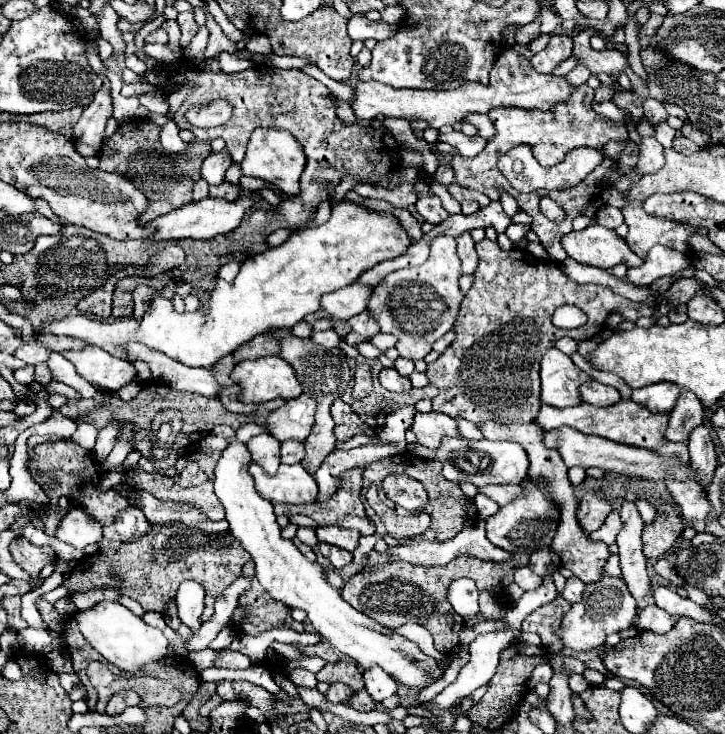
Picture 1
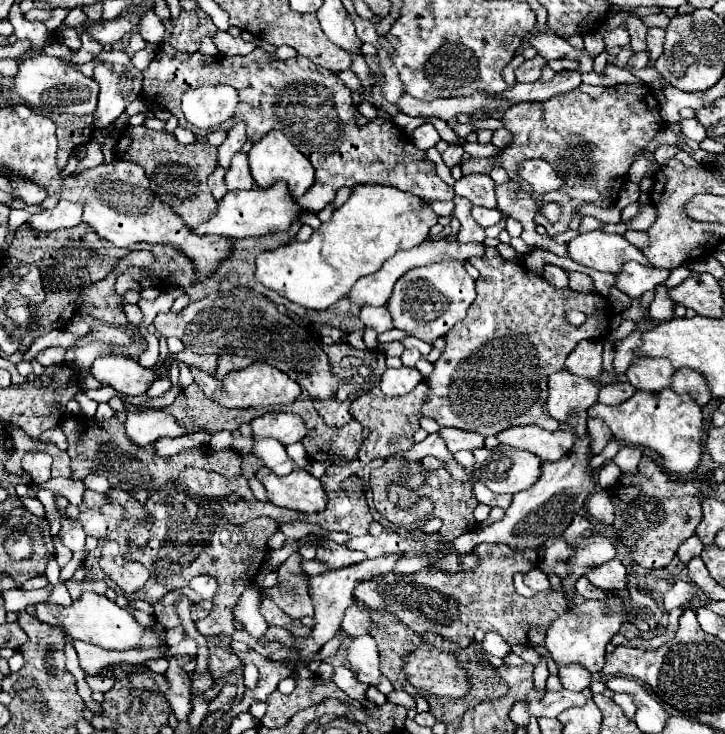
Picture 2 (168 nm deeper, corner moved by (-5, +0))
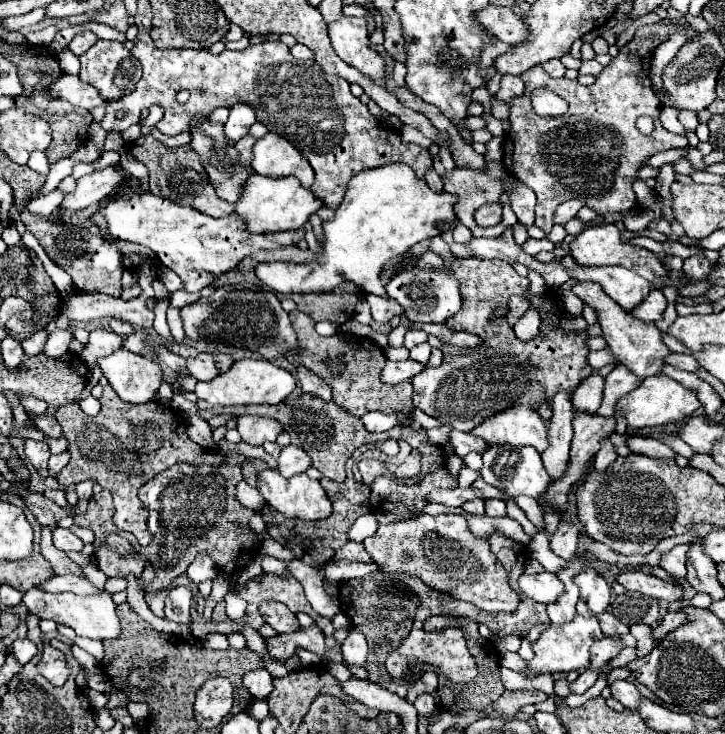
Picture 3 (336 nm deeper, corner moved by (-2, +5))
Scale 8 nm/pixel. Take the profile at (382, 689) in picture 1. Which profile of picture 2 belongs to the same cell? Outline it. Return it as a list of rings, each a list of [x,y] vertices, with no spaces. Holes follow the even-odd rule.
[[[360,635],[348,643],[348,655],[346,655],[350,669],[356,673],[356,677],[366,685],[376,685],[382,677],[380,673],[380,661],[378,661],[378,649],[372,635]]]

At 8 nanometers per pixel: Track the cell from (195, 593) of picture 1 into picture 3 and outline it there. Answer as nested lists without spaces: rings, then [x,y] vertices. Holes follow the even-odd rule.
[[[199,554],[193,564],[187,568],[187,576],[195,582],[195,584],[201,584],[205,580],[213,580],[217,576],[217,568],[213,566],[213,560],[205,554]]]

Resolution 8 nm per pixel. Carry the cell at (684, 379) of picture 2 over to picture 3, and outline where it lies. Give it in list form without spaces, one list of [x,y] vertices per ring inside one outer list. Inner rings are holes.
[[[669,354],[665,362],[671,364],[671,366],[675,366],[675,368],[679,368],[679,370],[687,370],[687,372],[701,370],[699,362],[691,354]]]

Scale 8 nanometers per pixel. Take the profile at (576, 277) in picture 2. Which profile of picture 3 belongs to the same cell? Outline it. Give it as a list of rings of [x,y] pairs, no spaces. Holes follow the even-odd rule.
[[[577,282],[573,286],[573,292],[589,306],[593,306],[599,314],[599,324],[603,330],[603,336],[607,338],[609,348],[615,352],[617,360],[621,364],[625,364],[635,376],[639,378],[649,378],[649,376],[657,376],[661,374],[663,366],[665,366],[665,356],[669,354],[661,332],[651,324],[651,322],[641,322],[633,316],[627,316],[625,310],[621,310],[621,306],[617,306],[617,302],[613,302],[603,290],[601,286],[593,284],[593,282]]]

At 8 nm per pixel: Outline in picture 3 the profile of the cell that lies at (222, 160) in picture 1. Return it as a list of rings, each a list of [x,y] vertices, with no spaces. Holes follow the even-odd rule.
[[[235,104],[229,112],[229,120],[225,122],[227,142],[241,140],[253,122],[255,122],[255,112],[249,110],[247,104]]]

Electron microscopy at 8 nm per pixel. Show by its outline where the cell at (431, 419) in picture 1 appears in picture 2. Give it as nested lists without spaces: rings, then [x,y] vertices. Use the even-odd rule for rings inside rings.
[[[446,427],[446,429],[440,429],[440,435],[452,453],[456,453],[460,449],[474,451],[474,449],[484,447],[484,437],[476,435],[476,433],[466,433],[466,431],[456,431],[452,427]]]

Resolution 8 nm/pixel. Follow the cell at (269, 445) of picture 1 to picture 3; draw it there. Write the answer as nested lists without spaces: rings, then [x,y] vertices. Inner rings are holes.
[[[293,444],[285,446],[277,458],[277,470],[285,478],[305,472],[309,466],[311,466],[311,460],[305,454],[305,450],[301,450],[299,446],[293,446]]]

